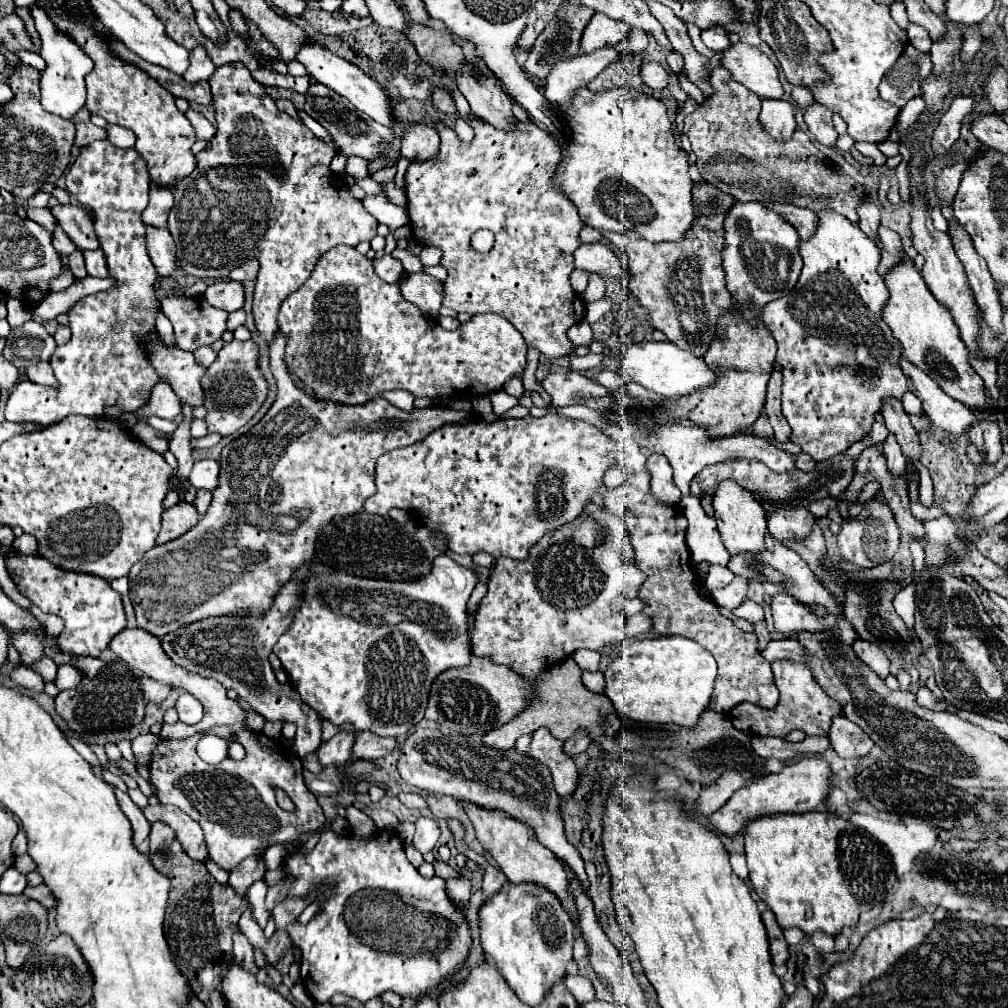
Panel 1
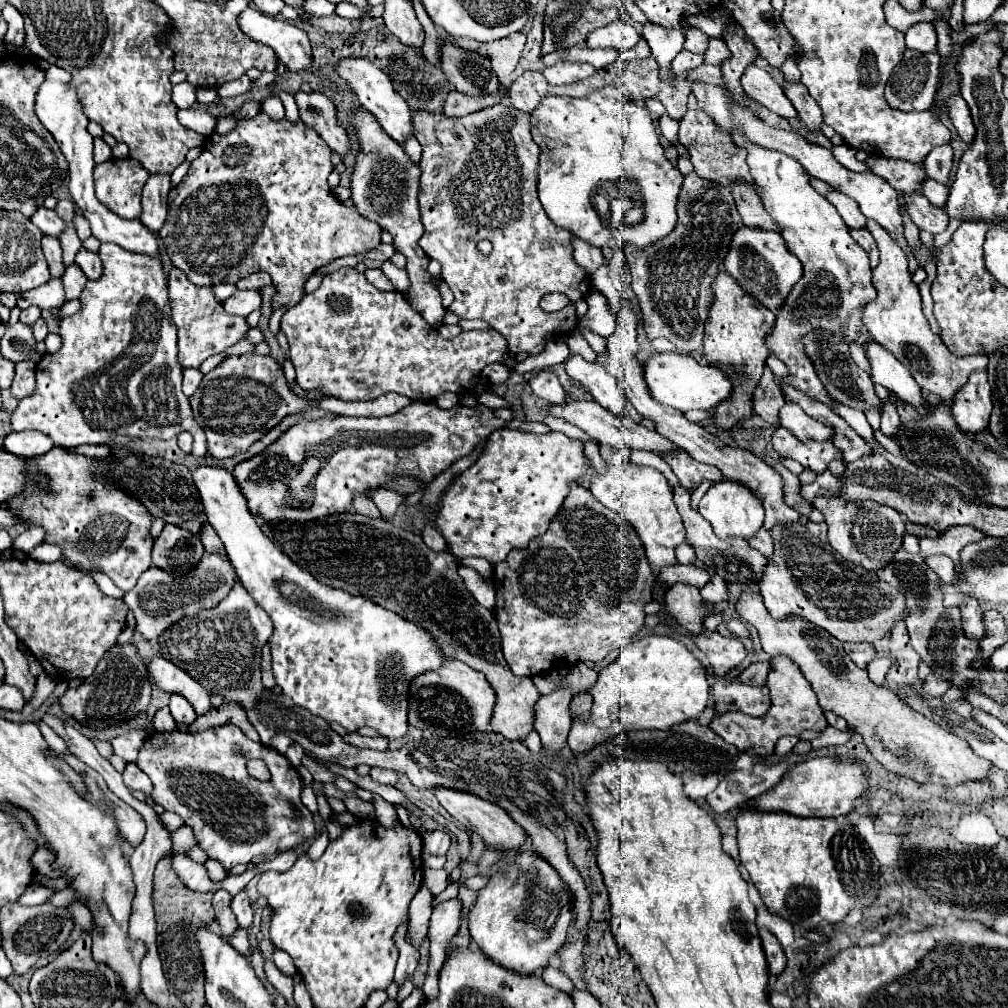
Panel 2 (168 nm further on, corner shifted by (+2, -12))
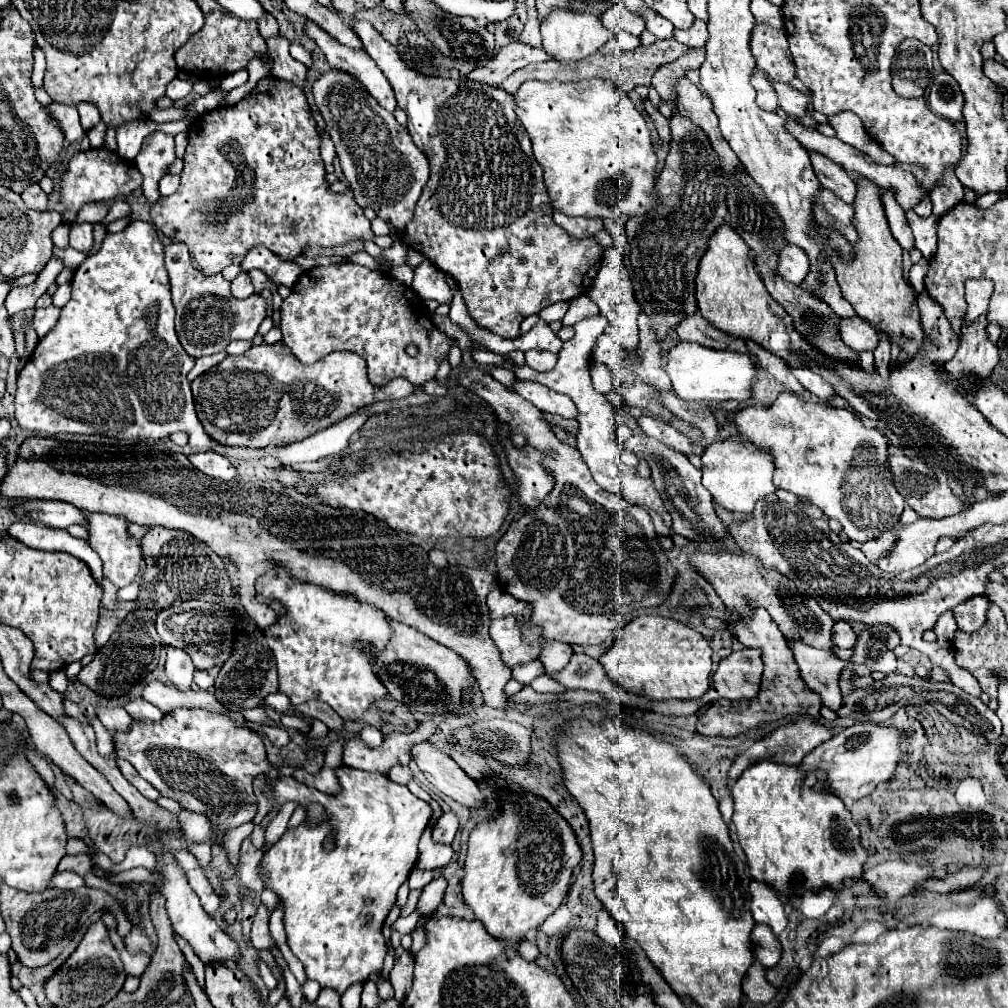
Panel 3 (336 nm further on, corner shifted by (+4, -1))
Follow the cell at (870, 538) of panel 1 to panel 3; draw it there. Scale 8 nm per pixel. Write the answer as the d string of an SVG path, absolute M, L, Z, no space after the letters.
M784 389L782 393L778 393L772 405L744 407L736 413L734 421L744 437L750 437L754 443L774 453L774 459L778 461L774 485L798 497L806 497L812 505L822 509L826 517L840 521L844 533L852 541L866 543L868 539L874 539L884 531L890 531L890 527L894 527L894 523L900 521L904 497L894 487L894 475L888 465L888 441L878 429L866 427L862 419L852 411L832 407L826 403L802 401L800 395Z

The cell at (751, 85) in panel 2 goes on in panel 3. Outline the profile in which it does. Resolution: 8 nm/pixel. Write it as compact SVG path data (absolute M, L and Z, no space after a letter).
M774 83L774 89L778 93L778 105L788 113L788 115L796 115L802 117L806 115L806 107L812 99L810 93L798 91L786 83Z

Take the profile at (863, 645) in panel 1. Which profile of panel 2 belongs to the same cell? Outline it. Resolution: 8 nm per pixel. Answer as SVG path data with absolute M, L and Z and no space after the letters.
M846 642L844 644L844 650L850 654L850 658L860 666L860 668L868 668L868 664L878 656L878 652L876 652L876 648L874 648L874 644L868 644L868 642L864 642L864 644L852 644L852 642Z

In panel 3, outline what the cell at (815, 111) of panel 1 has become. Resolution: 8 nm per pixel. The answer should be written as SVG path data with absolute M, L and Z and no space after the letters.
M756 23L750 35L750 51L756 59L756 67L766 71L774 81L790 81L794 75L794 63L790 63L790 51L786 47L786 31L782 27L770 27Z

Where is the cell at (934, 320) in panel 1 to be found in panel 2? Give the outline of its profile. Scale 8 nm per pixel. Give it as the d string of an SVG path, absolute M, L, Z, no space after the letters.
M868 220L866 228L876 238L876 244L880 250L880 264L874 268L874 280L872 280L874 288L878 290L878 298L866 306L862 322L868 328L870 336L878 344L882 344L886 350L890 350L912 372L912 376L916 378L916 382L924 392L928 392L930 396L936 396L944 404L950 404L958 394L958 390L968 382L968 376L974 370L986 368L988 358L970 356L970 358L958 360L956 356L950 354L942 338L930 330L930 324L922 314L920 290L912 282L912 276L908 272L908 260L902 248L892 240L892 236L878 222Z

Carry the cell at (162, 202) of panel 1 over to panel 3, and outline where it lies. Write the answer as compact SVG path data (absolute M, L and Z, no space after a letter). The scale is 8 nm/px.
M162 131L150 133L144 143L140 153L134 159L134 165L142 173L142 191L150 203L156 203L160 193L158 193L158 181L162 175L166 175L166 169L170 163L176 159L174 155L174 137L166 135Z

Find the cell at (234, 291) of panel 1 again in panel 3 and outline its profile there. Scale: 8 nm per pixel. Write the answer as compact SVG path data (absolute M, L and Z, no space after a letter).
M240 273L234 281L232 281L232 295L238 297L238 299L246 299L254 293L254 287L252 287L252 281L250 281L250 275L248 273Z

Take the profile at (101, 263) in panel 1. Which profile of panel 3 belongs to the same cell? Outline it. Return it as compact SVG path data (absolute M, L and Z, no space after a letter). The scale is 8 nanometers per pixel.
M72 223L70 225L70 245L76 251L88 253L92 243L94 243L94 239L92 239L92 225L90 223Z

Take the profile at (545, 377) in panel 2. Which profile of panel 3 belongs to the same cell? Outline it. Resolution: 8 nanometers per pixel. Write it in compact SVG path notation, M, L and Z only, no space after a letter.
M530 349L524 353L526 355L526 365L530 365L536 371L548 371L550 367L554 367L556 363L556 355L550 351L542 351L542 349Z

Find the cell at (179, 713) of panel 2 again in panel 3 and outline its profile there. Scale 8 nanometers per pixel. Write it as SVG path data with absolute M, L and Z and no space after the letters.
M166 647L166 675L168 681L176 687L190 687L192 685L192 673L194 673L194 665L190 655L184 649L176 649L176 647Z

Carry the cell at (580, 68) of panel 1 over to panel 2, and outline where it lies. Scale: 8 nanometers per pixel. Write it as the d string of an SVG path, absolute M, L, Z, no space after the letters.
M556 62L548 68L544 68L544 78L550 86L562 86L562 84L572 84L576 80L586 80L596 72L594 66L590 64L580 64L580 62Z

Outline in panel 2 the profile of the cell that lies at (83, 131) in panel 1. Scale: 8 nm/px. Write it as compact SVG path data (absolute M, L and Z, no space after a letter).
M94 138L94 160L96 160L96 164L106 162L106 160L110 160L110 158L112 158L110 146L108 146L102 138Z

